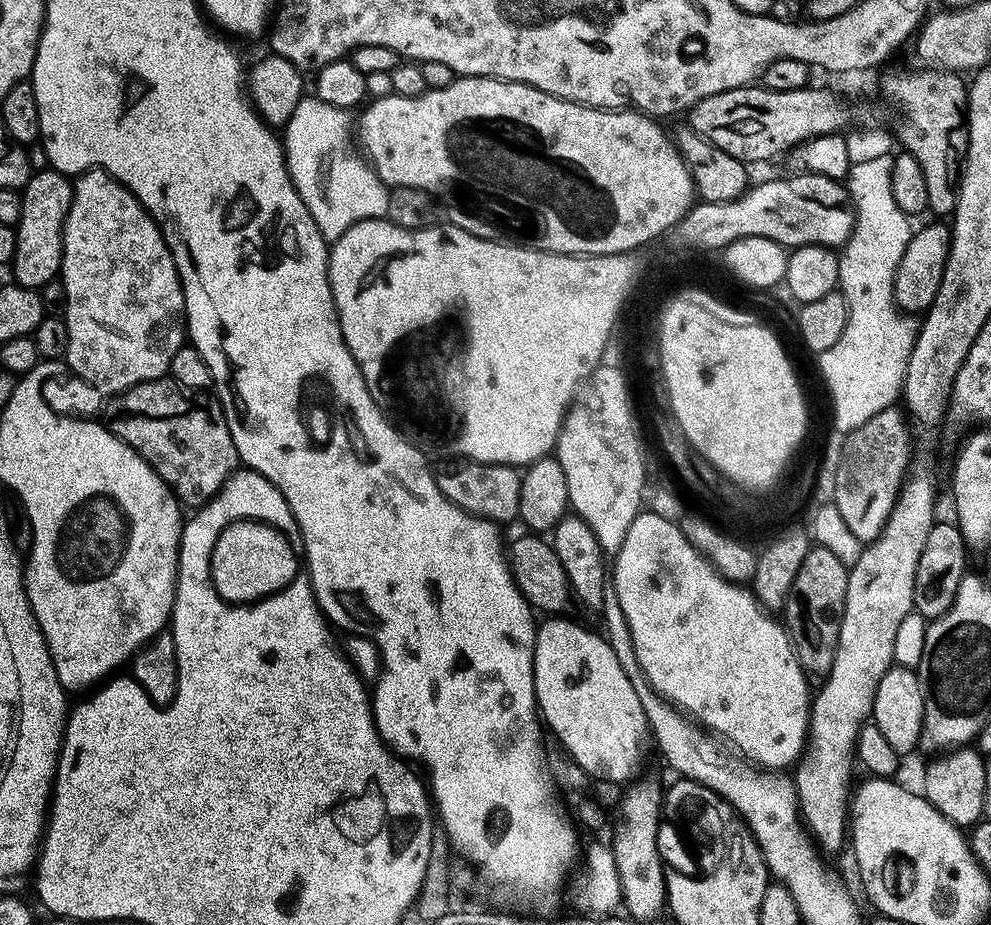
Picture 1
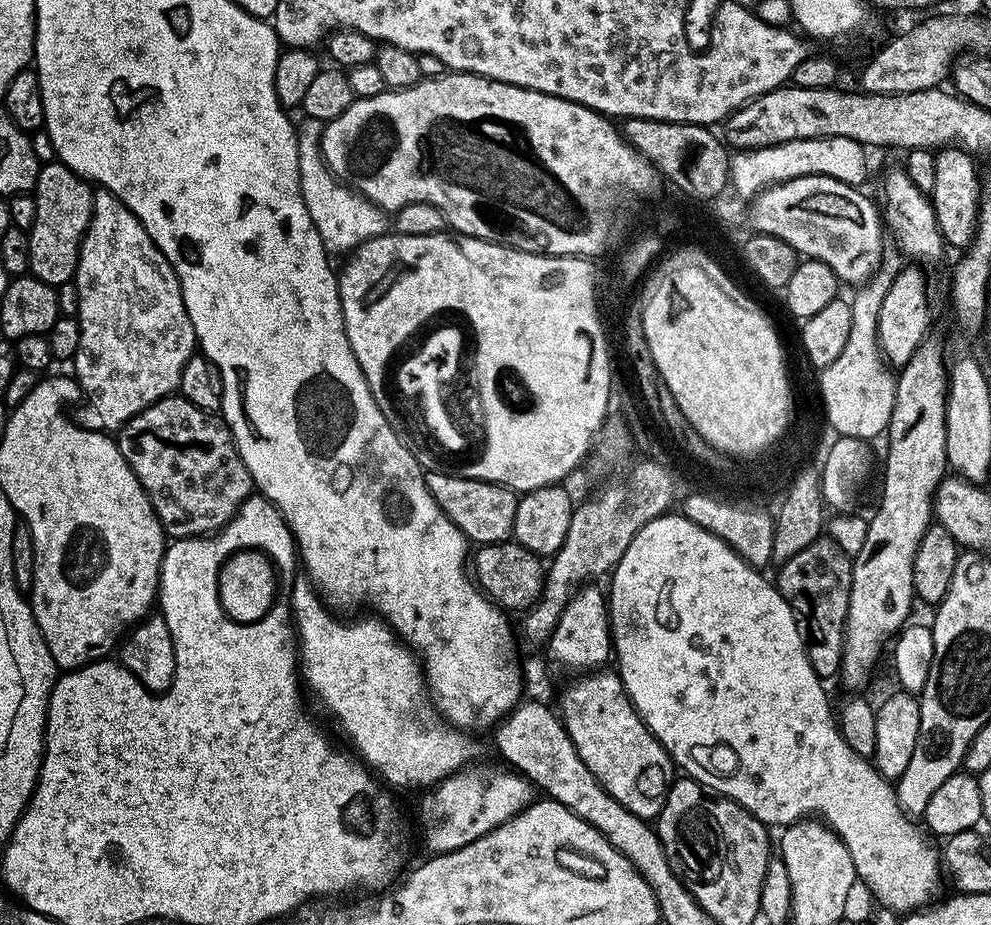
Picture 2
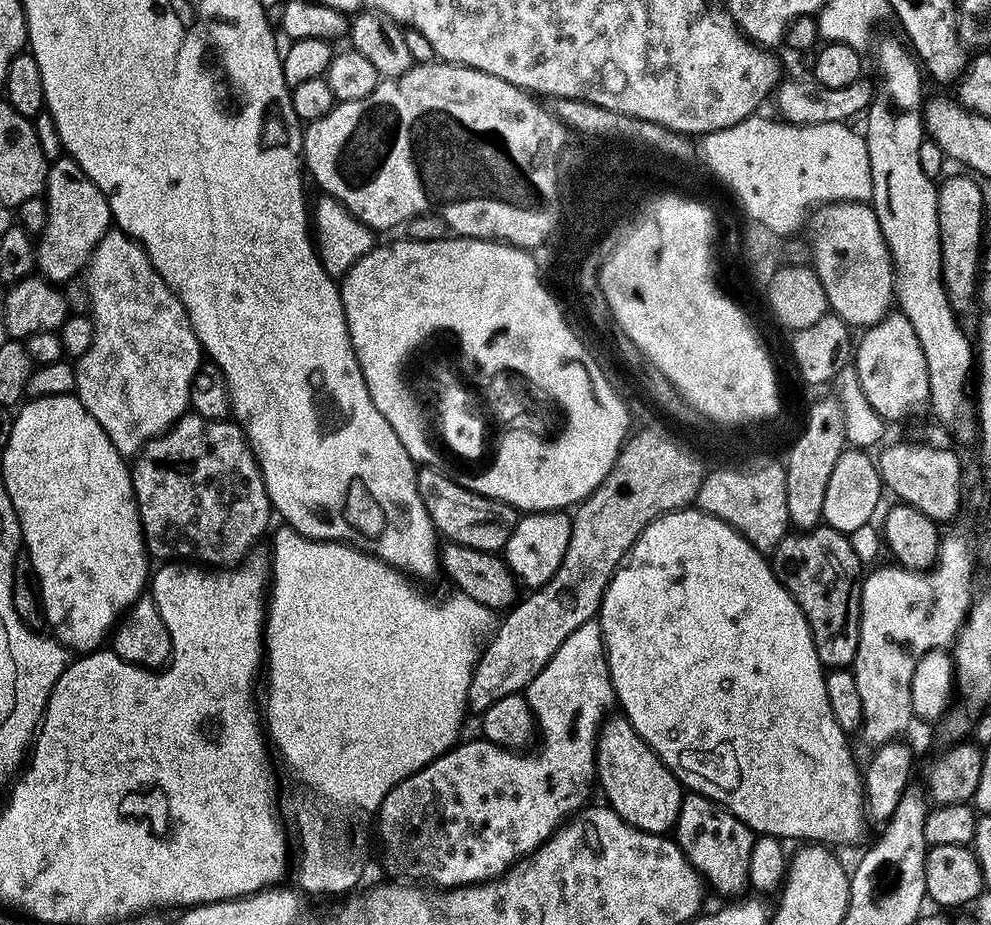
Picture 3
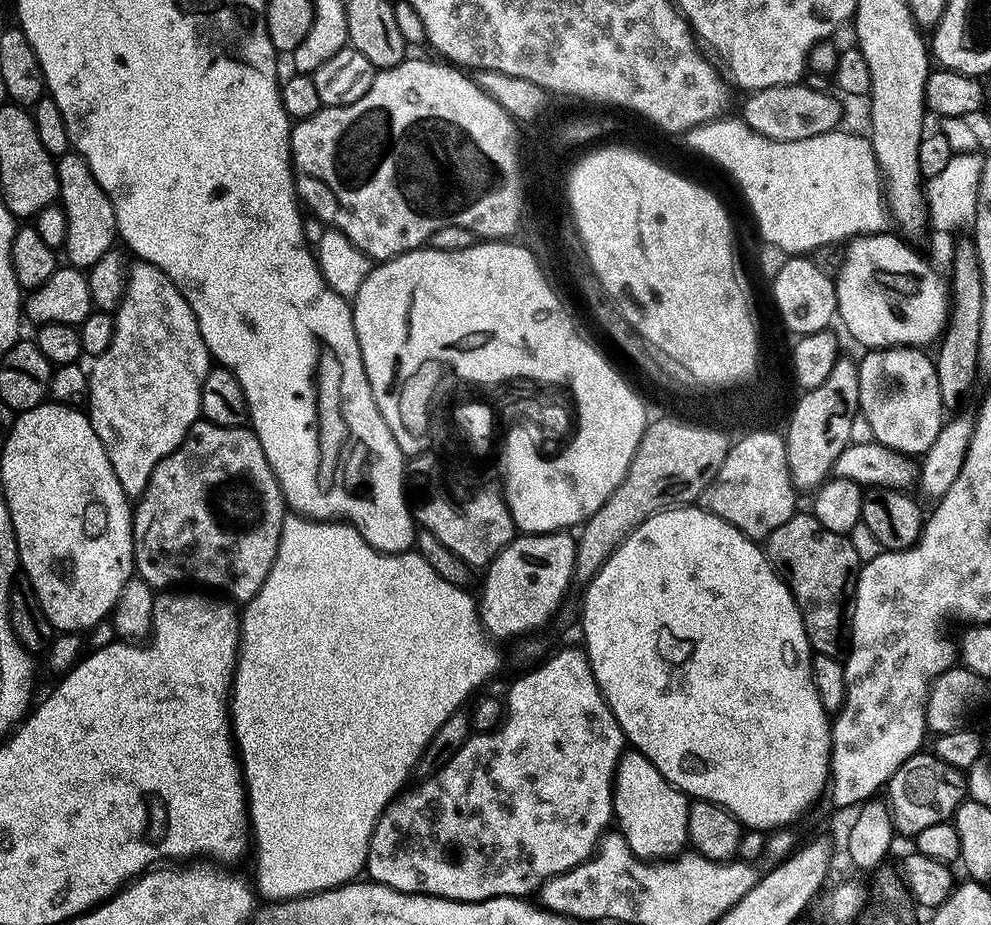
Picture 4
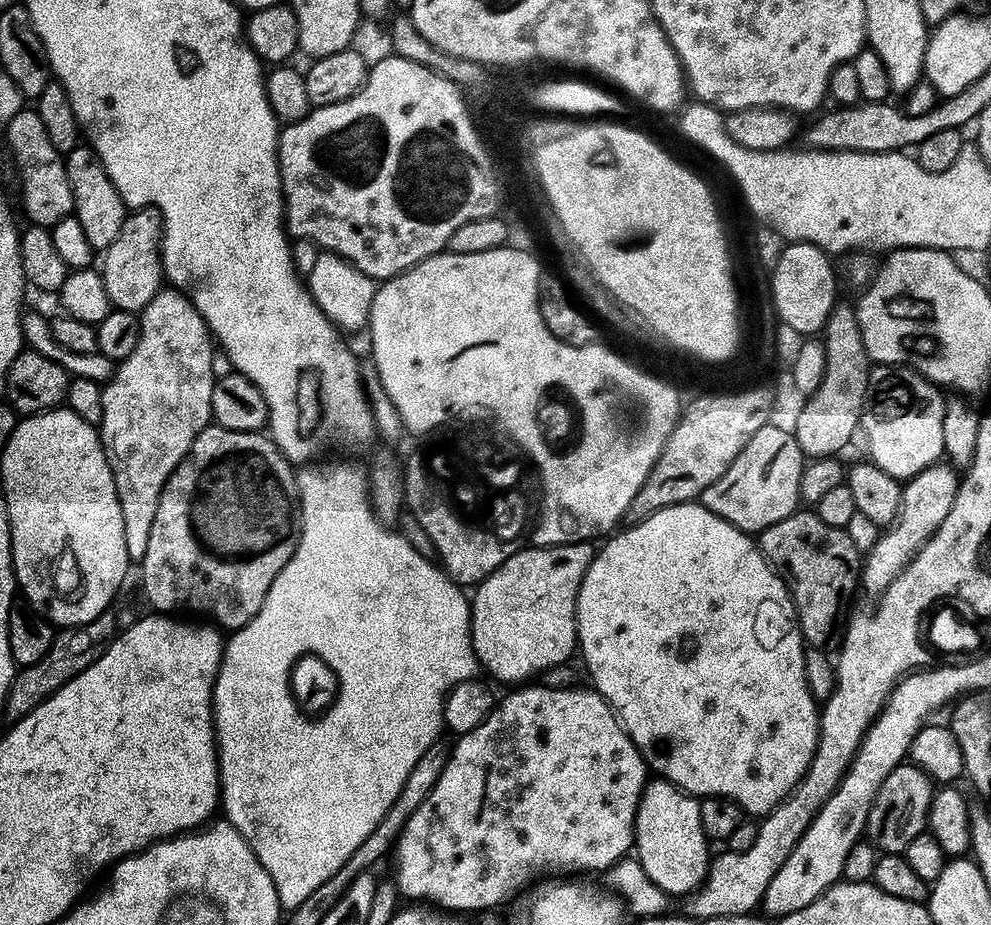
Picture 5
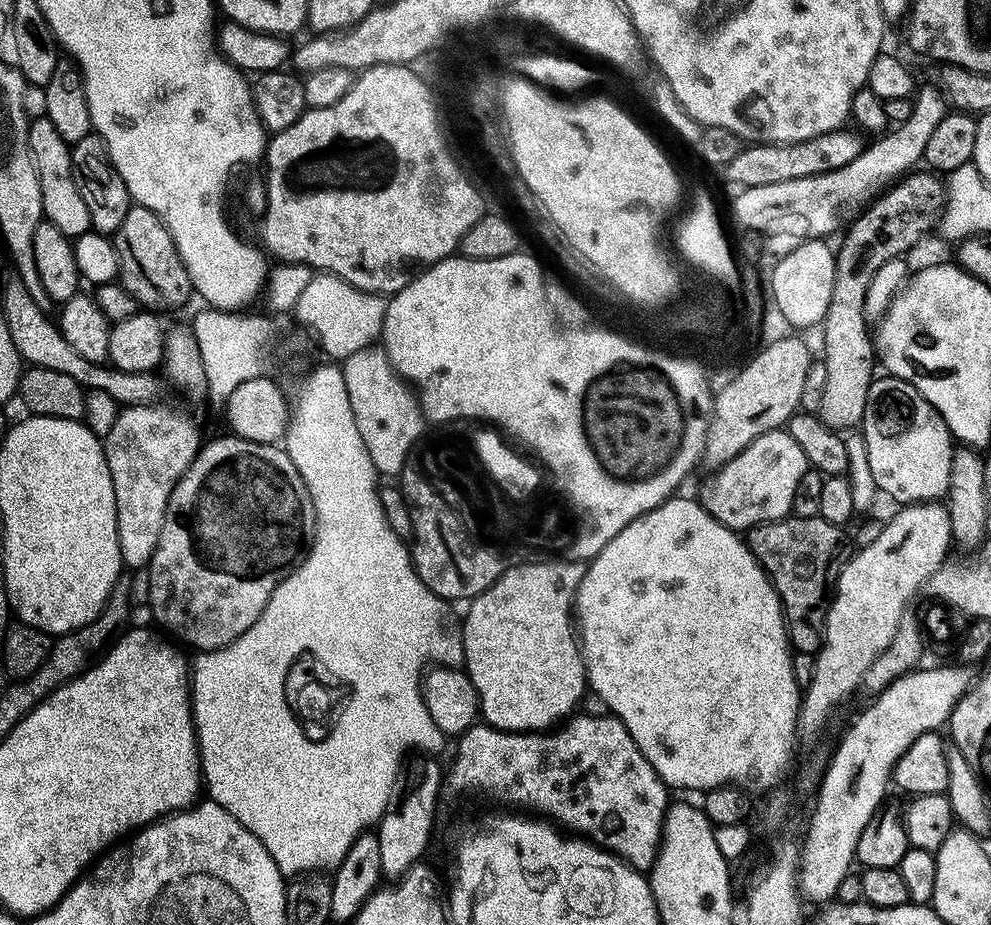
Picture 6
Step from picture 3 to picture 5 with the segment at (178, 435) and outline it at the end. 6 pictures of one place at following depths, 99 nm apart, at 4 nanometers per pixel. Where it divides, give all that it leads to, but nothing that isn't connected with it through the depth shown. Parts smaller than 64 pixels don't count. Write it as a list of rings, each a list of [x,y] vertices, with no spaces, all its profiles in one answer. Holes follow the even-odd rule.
[[[209,423],[194,438],[190,450],[182,458],[182,462],[170,474],[162,494],[158,498],[158,514],[154,514],[154,526],[150,526],[150,542],[146,545],[146,554],[139,561],[140,576],[144,579],[144,596],[148,599],[149,609],[160,614],[180,614],[176,612],[201,612],[213,625],[224,630],[235,630],[246,626],[258,614],[274,578],[290,562],[296,549],[297,537],[294,532],[294,497],[297,495],[296,478],[293,465],[278,451],[267,435],[260,432],[239,432],[226,430],[220,424]]]

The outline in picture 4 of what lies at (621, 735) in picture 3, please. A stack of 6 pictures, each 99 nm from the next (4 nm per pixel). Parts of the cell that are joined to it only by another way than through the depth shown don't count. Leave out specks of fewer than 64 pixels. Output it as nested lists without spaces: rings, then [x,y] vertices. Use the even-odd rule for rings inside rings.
[[[635,750],[625,751],[616,767],[616,782],[612,786],[612,801],[615,823],[617,825],[620,823],[618,831],[630,846],[632,853],[640,860],[649,862],[667,860],[673,856],[679,856],[681,852],[685,851],[688,844],[689,797],[673,786],[660,773],[658,766],[654,766],[654,762],[650,762],[650,758],[646,758]]]

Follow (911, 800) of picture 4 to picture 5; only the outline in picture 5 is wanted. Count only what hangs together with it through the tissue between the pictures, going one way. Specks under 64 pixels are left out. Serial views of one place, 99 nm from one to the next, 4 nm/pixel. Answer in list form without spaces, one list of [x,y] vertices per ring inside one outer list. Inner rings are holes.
[[[901,762],[897,768],[890,770],[890,774],[886,774],[886,778],[876,792],[868,815],[867,839],[881,853],[904,853],[910,846],[910,842],[914,842],[914,838],[925,835],[933,795],[932,777],[911,762]]]

